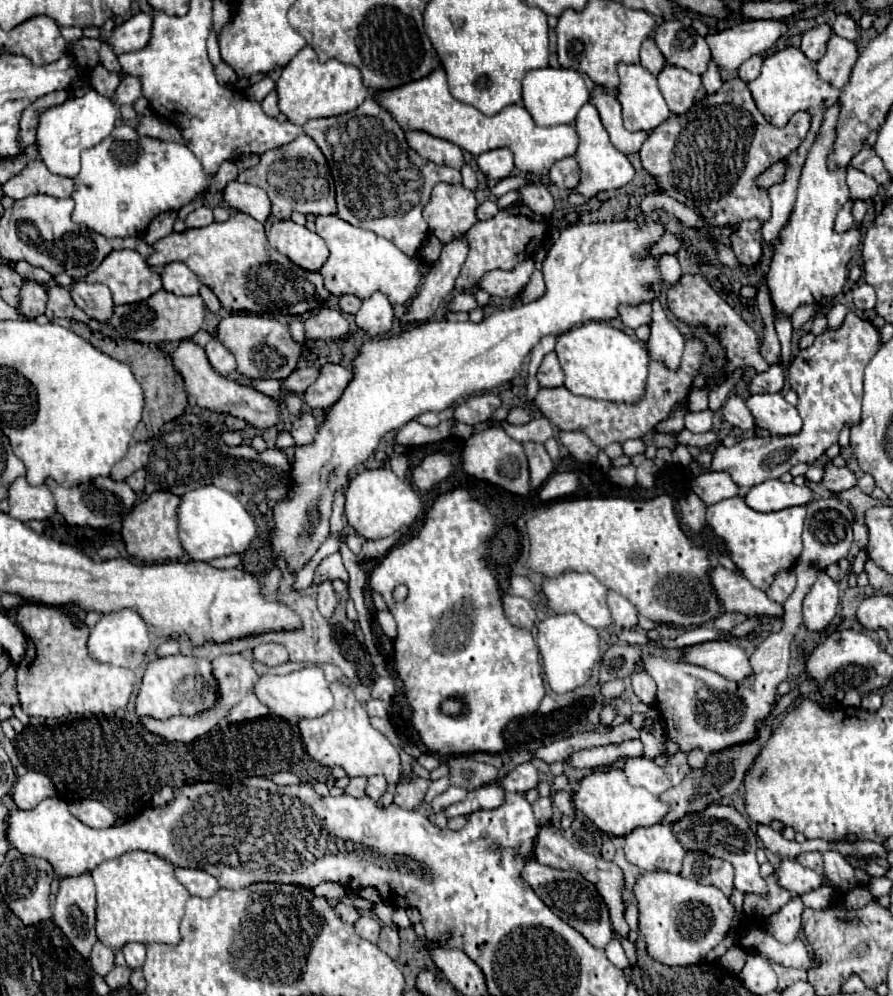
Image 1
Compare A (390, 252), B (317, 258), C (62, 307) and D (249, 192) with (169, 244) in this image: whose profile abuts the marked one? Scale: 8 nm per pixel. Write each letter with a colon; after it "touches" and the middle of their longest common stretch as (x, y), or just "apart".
A: touches (323, 283)
B: touches (285, 255)
C: apart
D: touches (249, 215)

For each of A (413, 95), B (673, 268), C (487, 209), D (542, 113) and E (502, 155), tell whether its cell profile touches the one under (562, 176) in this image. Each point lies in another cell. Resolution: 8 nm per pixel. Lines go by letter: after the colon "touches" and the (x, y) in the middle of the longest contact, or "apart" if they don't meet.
A: touches (558, 159)
B: apart
C: apart
D: apart
E: apart

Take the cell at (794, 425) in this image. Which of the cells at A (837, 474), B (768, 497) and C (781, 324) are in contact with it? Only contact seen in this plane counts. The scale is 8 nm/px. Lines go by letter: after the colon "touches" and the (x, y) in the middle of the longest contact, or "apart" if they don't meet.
A: apart
B: apart
C: apart

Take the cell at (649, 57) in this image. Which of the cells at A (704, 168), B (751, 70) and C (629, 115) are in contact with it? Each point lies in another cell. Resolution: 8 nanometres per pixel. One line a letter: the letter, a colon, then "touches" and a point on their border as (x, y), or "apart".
A: apart
B: apart
C: touches (647, 68)

